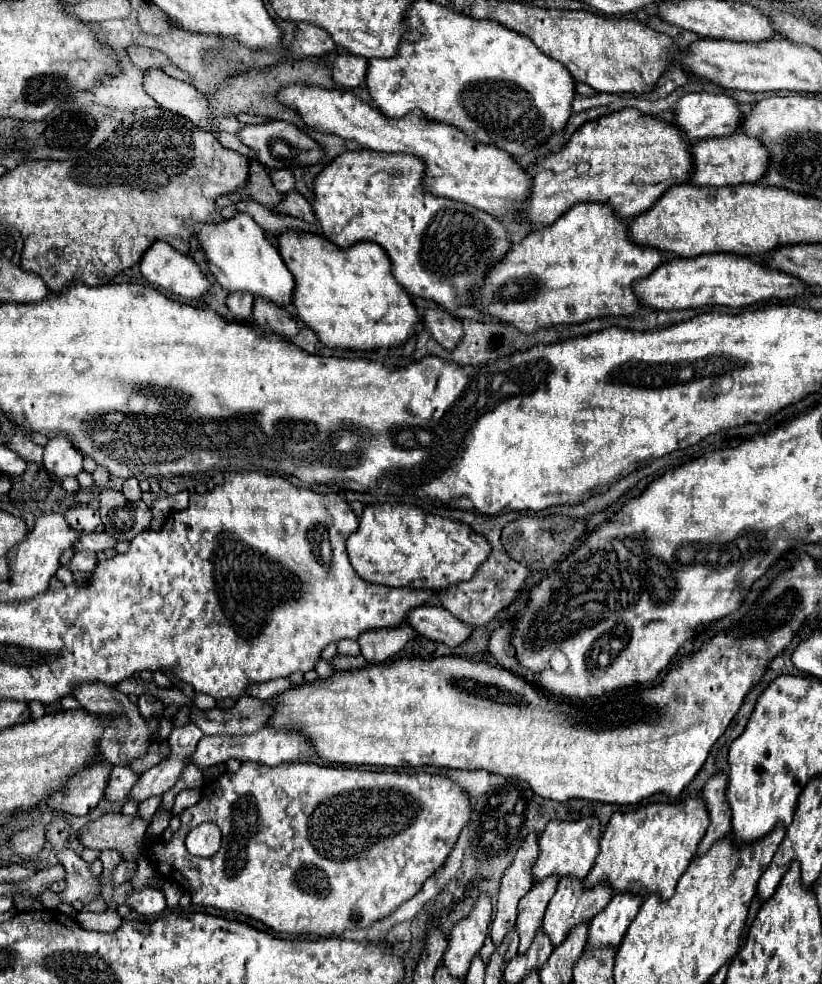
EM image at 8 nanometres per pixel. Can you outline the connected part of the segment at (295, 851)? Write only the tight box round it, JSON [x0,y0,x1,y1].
[144,763,472,937]

